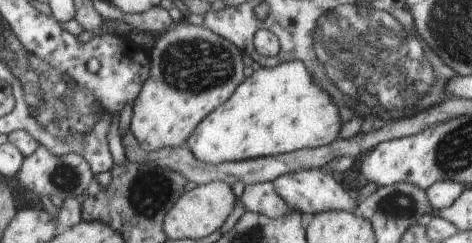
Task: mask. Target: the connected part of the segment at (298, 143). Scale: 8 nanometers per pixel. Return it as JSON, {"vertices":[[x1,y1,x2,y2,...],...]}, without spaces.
{"vertices":[[302,60,261,67,251,72,235,94,195,128,186,151,199,161,219,165,320,148,340,140,340,132,344,132,340,107,332,102,327,91,314,83]]}

